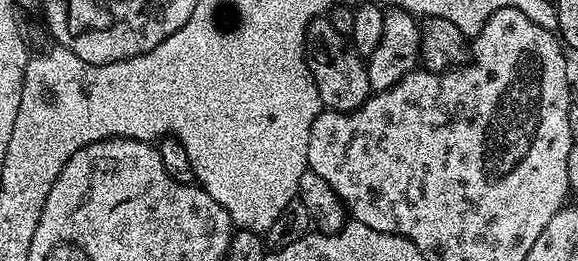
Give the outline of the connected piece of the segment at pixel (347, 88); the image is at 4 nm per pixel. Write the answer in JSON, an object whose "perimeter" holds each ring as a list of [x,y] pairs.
{"perimeter":[[[316,21],[306,36],[306,58],[321,104],[329,111],[356,111],[373,94],[365,60],[328,23]]]}

